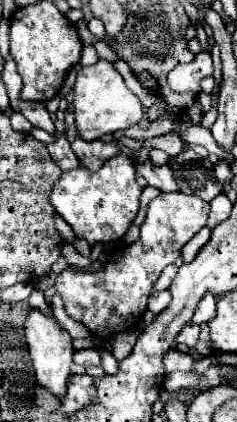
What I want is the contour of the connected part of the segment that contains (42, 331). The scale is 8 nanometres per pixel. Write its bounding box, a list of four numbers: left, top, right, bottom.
[23,308,73,396]

